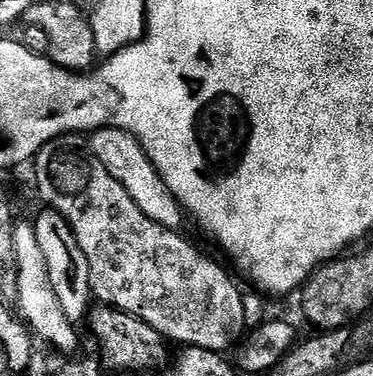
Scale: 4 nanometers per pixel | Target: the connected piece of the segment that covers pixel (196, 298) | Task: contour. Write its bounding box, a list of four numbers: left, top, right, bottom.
[34,135,246,354]

